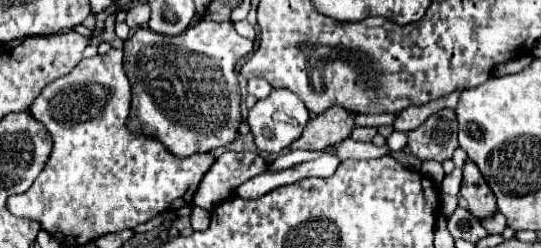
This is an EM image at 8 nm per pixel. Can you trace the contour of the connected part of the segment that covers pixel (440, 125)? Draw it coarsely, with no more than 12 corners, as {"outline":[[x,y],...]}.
{"outline":[[437,112],[411,130],[419,160],[451,160],[459,146],[455,112]]}

